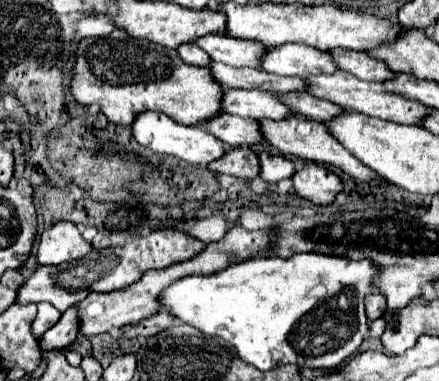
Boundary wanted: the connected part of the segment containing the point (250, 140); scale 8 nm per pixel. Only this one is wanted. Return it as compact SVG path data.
M219 114L219 116L211 118L211 120L205 120L201 126L207 132L211 132L215 138L219 138L229 148L253 146L253 144L261 142L259 122L257 120Z

